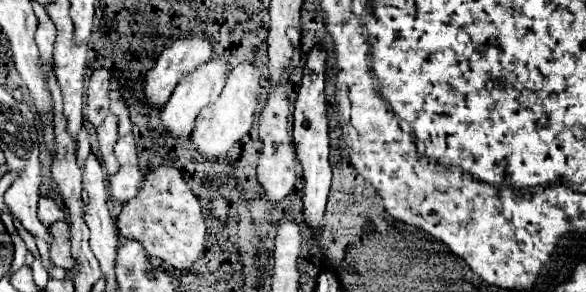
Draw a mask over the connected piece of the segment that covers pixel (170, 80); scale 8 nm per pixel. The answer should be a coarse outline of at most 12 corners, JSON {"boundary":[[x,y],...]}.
{"boundary":[[204,34],[180,36],[146,72],[146,102],[162,108],[178,82],[210,60]]}

